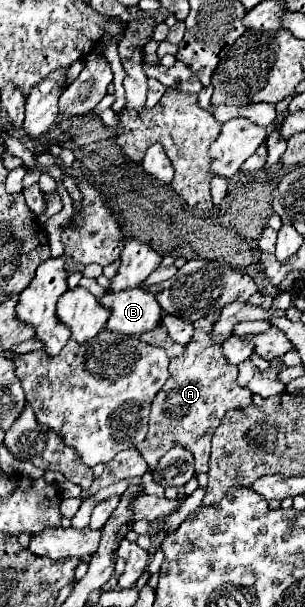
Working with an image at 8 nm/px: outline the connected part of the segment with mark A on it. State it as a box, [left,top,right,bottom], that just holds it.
[137,313,251,473]

